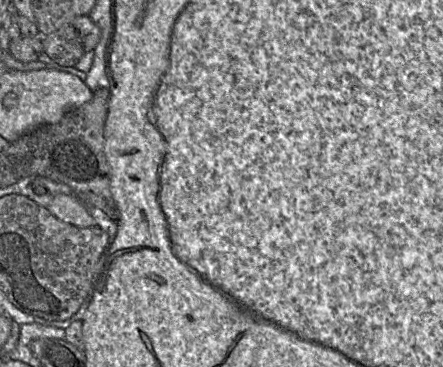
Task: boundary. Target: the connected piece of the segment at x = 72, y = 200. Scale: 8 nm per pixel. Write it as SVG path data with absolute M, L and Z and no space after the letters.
M73 193L55 195L47 208L64 223L82 228L97 227L97 222L89 208Z

